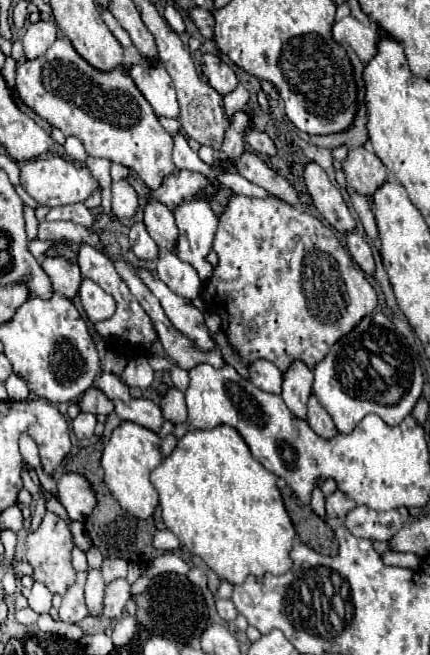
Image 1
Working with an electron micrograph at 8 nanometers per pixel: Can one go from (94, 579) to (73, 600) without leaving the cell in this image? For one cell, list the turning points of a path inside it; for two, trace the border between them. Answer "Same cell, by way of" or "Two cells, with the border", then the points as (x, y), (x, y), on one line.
Two cells, with the border (86, 572), (87, 579), (84, 587), (84, 595), (86, 600), (86, 609), (88, 609), (88, 615)

